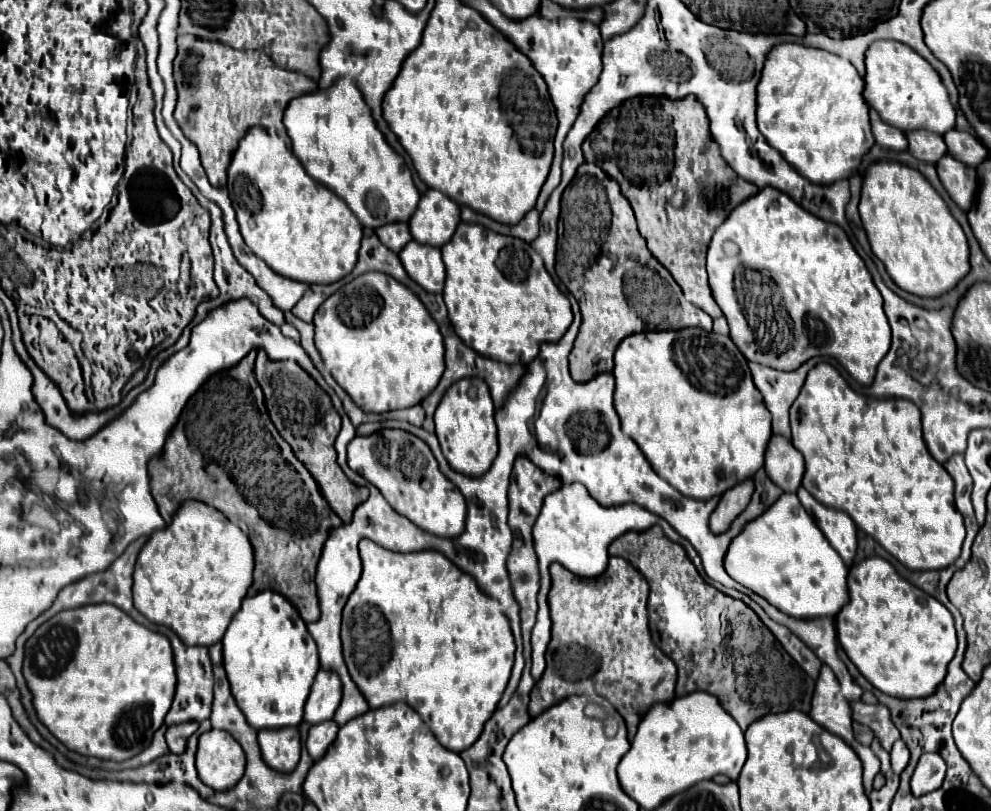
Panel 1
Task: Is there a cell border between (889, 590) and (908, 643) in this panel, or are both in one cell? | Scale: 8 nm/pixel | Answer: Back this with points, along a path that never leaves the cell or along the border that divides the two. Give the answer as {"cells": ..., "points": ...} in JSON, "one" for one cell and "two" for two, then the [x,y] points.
{"cells":"one","points":[[897,623]]}

